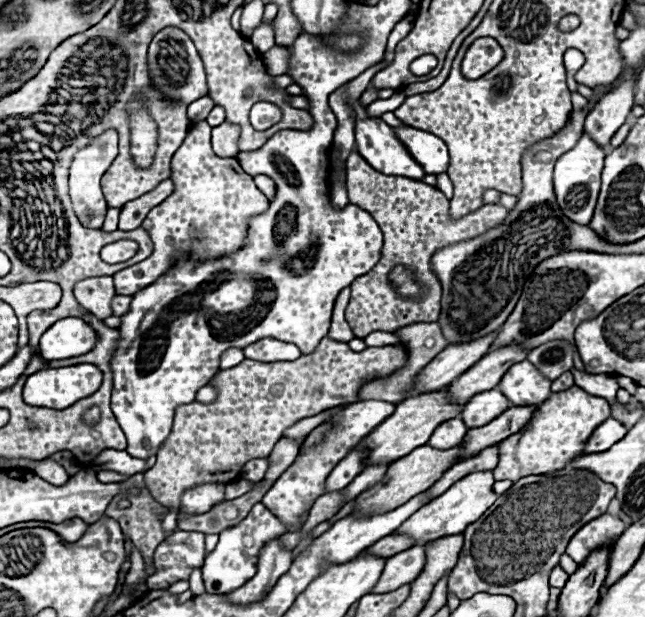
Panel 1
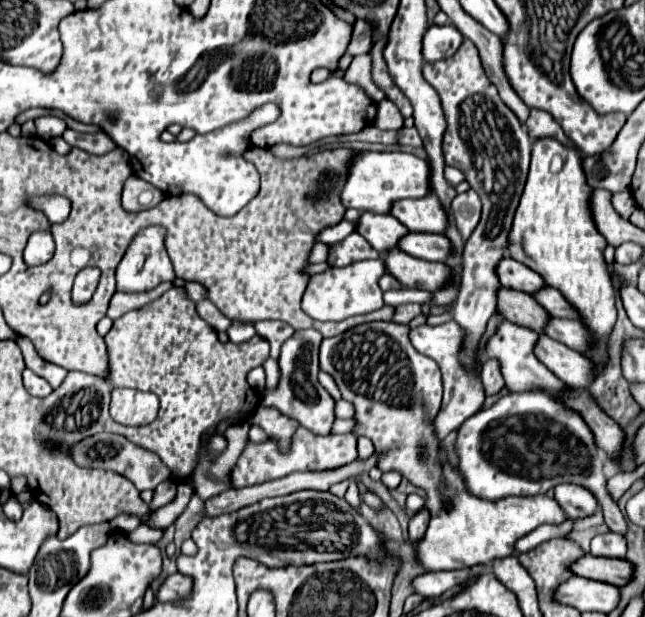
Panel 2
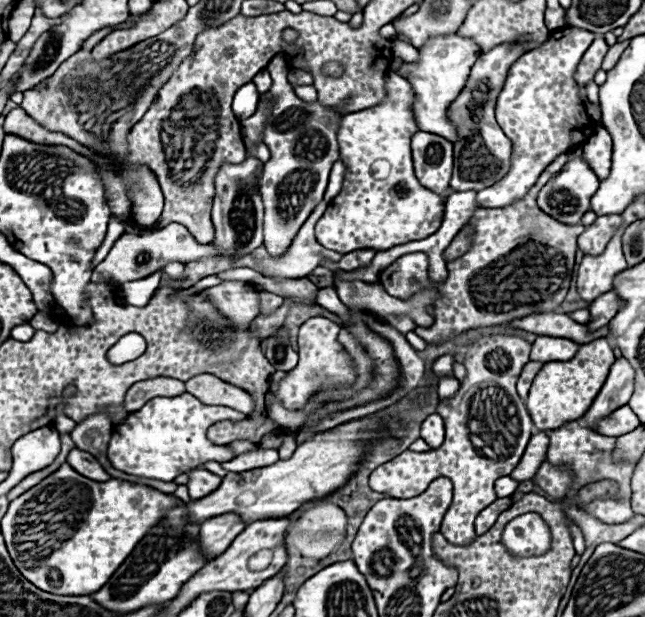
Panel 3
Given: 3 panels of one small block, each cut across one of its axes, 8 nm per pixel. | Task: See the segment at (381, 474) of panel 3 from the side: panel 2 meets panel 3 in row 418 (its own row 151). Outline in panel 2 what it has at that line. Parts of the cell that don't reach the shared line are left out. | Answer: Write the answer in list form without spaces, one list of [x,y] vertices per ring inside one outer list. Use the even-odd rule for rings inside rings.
[[[464,40],[458,54],[452,58],[432,64],[426,62],[422,74],[424,80],[438,92],[448,122],[442,144],[446,164],[462,170],[466,182],[482,200],[480,224],[464,246],[462,282],[452,308],[454,322],[464,330],[460,362],[468,372],[480,372],[484,360],[480,358],[478,344],[484,336],[486,322],[496,312],[496,290],[500,288],[496,264],[502,256],[506,256],[508,232],[528,176],[532,140],[514,112],[500,100],[496,86],[486,80],[478,50],[470,40]]]

